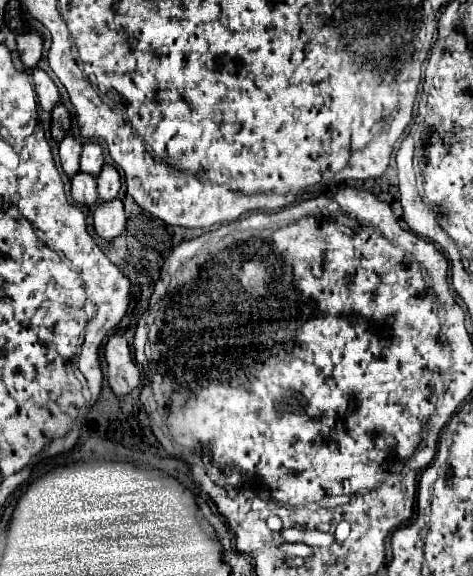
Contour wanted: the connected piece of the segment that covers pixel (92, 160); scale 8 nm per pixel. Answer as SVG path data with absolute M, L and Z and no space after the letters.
M85 143L83 153L81 153L81 171L97 177L101 173L103 165L105 165L105 161L103 161L101 147L97 143Z

